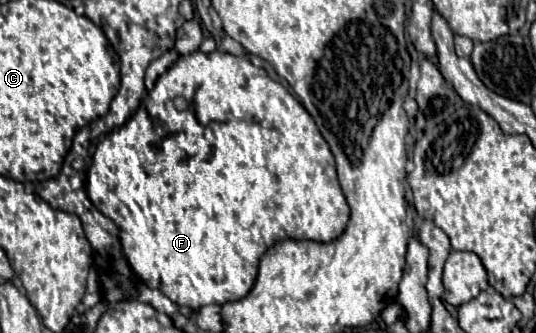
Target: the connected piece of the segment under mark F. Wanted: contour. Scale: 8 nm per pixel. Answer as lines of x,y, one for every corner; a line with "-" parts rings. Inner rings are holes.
195,51
189,57
181,57
167,73
163,73
157,79
153,91
149,91
134,114
123,127
113,129
99,139
93,155
93,165
87,173
85,191
93,205
101,209
101,213
105,213
109,219
113,219
115,225
119,227
123,253
137,279
141,279
141,283
145,283
147,287
153,289
159,287
173,303
181,307
185,305
191,309
199,309
203,305
223,305
227,301
243,299
255,283
255,271
261,255
273,243
285,239
311,239
317,243
329,243
341,237
341,233
345,231
349,221
349,205
339,187
335,159
327,141
321,137
313,117
305,111
305,107
281,83
273,81
265,69
251,65
247,59
239,59
221,51
213,53
-
177,99
183,99
183,107
177,105
179,103
-
195,103
211,107
213,117
201,121
201,117
195,113

